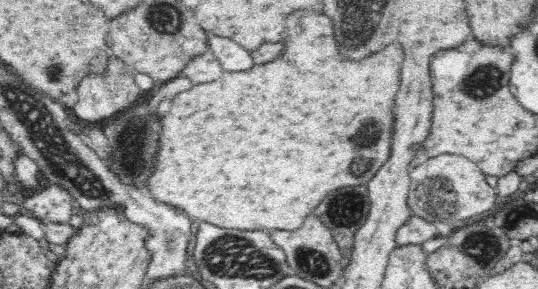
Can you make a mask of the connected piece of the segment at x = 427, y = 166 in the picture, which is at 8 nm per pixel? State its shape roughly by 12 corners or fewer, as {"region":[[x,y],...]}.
{"region":[[445,154],[410,173],[408,206],[456,229],[503,202],[476,163]]}

